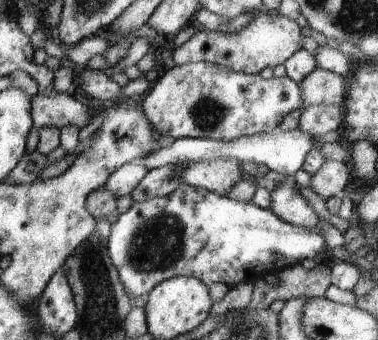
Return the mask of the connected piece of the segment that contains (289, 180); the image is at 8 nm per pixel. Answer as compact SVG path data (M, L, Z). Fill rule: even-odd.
M286 175L286 180L274 192L270 192L272 203L269 210L288 224L312 230L322 220L314 212L314 206L300 194L298 187L294 176Z

